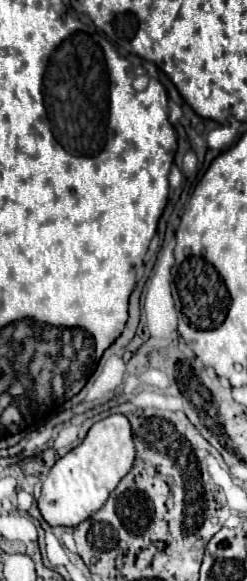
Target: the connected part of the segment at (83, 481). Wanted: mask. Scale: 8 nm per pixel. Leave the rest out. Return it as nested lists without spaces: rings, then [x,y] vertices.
[[[111,414],[91,426],[83,444],[59,458],[43,480],[39,510],[49,526],[79,526],[95,514],[135,464],[131,424],[123,414]]]

